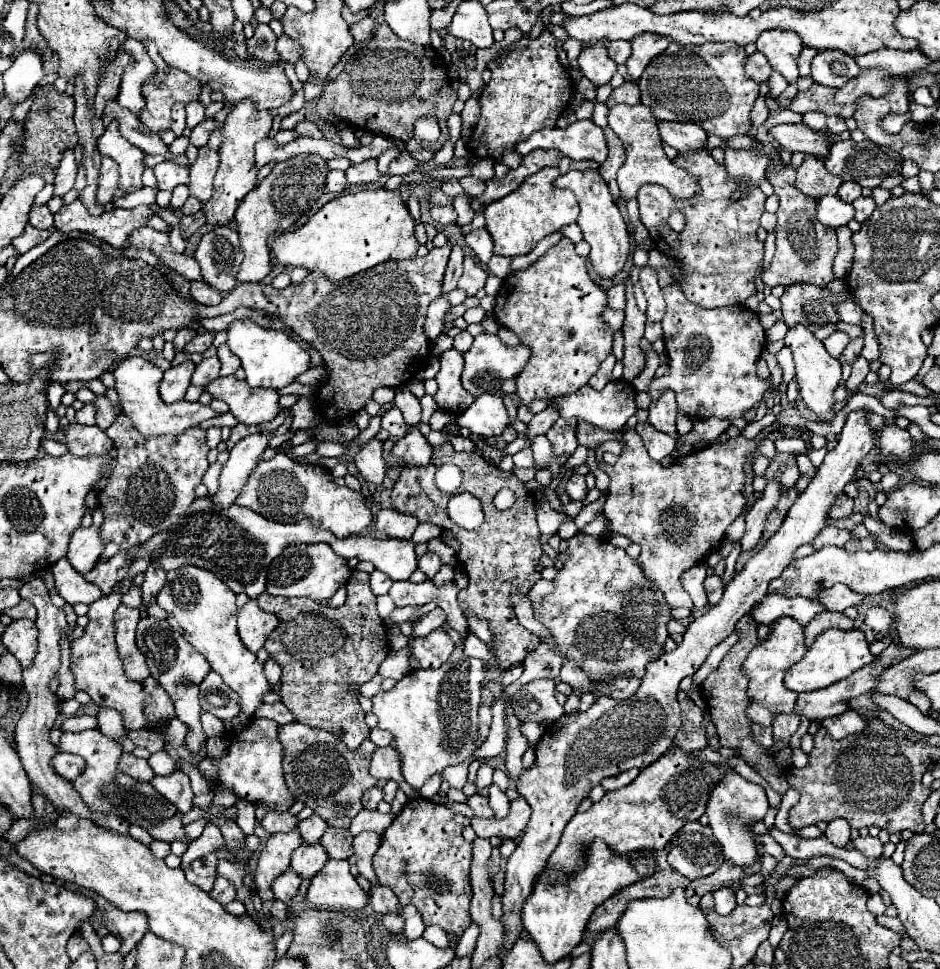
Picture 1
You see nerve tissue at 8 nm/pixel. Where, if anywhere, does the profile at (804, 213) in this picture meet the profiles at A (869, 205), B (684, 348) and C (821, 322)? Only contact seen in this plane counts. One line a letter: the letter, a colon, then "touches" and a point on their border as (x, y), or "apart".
A: apart
B: apart
C: touches (804, 283)

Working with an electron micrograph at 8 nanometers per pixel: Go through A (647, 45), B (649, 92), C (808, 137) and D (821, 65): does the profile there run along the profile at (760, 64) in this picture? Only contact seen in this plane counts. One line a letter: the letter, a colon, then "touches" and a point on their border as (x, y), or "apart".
A: apart
B: touches (748, 74)
C: apart
D: apart

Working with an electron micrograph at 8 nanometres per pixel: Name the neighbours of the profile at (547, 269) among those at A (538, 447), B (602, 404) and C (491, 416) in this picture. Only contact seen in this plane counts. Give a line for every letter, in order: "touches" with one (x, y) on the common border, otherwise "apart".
A: apart
B: touches (568, 393)
C: apart

